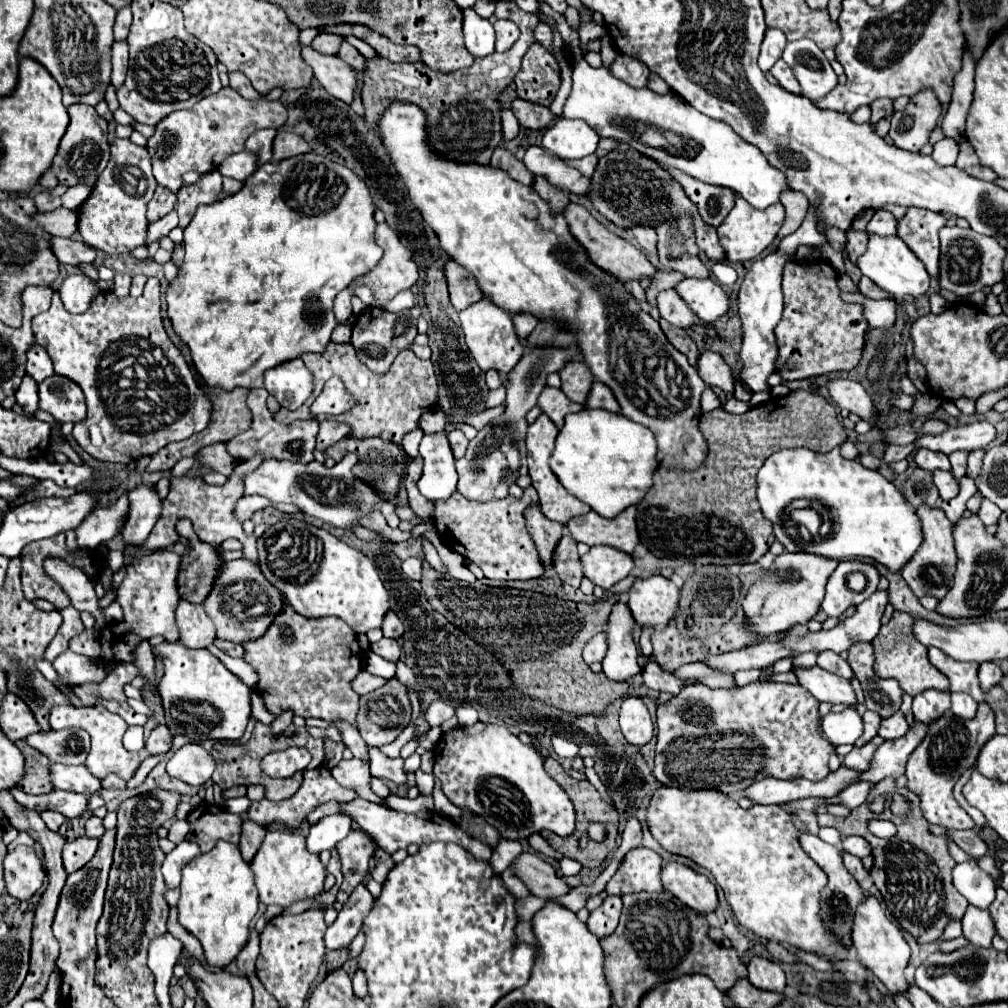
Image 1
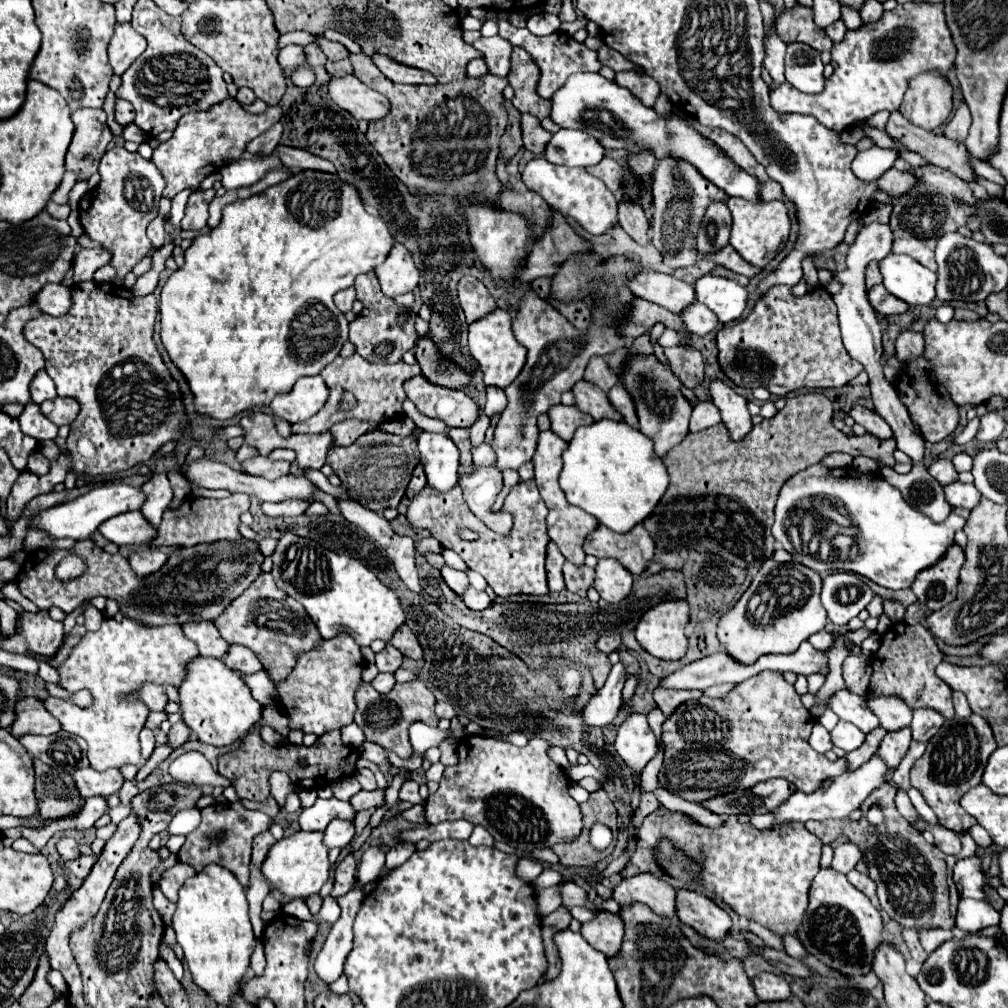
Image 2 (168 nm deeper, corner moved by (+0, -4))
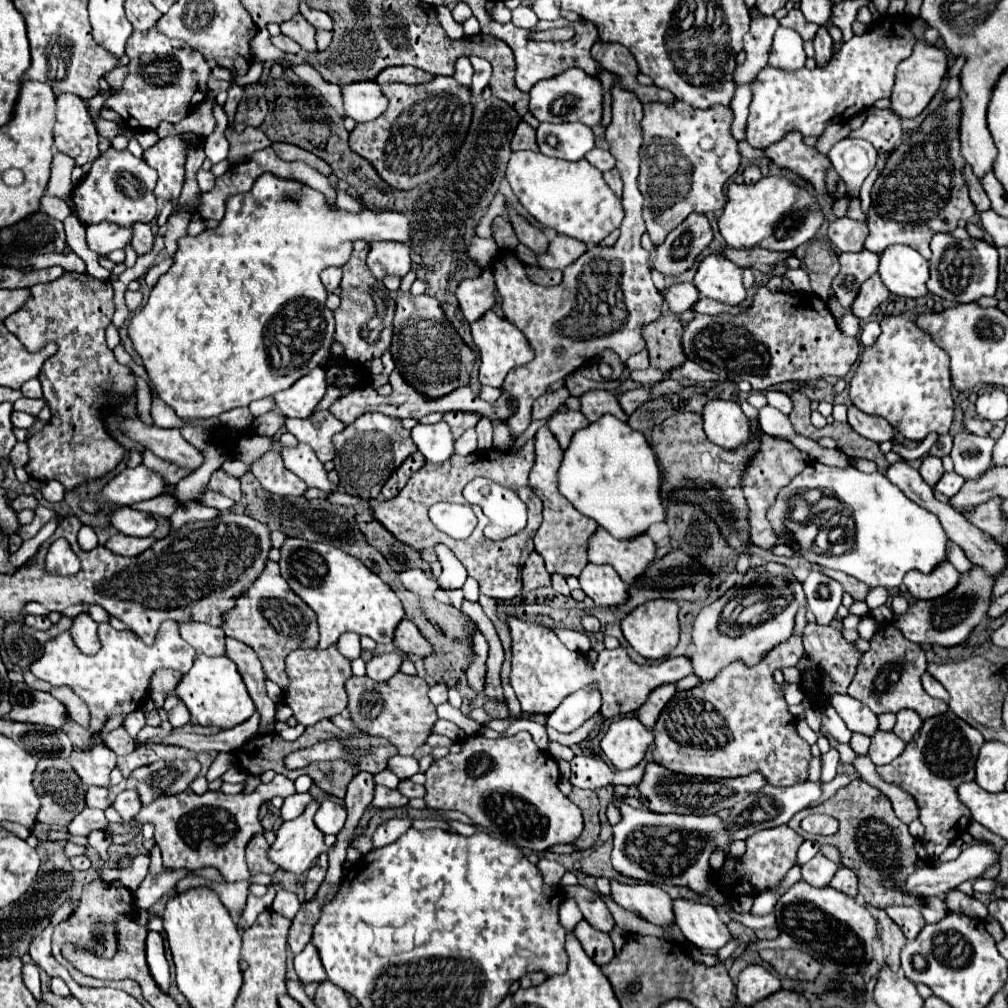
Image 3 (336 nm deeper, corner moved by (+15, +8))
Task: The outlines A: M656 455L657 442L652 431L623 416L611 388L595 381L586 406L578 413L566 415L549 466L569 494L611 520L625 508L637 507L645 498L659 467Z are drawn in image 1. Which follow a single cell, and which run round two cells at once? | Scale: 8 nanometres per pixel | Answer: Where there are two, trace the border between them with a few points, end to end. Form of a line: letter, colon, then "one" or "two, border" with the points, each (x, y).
A: two, border (585, 406), (603, 409), (620, 413)

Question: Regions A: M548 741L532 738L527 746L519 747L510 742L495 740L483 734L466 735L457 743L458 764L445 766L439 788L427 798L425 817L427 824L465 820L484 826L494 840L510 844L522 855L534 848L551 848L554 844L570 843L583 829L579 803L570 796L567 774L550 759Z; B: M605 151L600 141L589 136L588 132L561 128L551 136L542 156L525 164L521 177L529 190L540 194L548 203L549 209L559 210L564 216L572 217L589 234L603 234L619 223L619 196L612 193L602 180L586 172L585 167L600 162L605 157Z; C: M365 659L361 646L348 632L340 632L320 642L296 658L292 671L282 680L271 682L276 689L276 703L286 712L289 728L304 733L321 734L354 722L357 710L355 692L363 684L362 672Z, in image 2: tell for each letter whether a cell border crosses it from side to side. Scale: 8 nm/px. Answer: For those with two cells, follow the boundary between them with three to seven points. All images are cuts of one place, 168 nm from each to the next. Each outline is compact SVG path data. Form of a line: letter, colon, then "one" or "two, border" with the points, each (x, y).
A: one
B: two, border (542, 156), (553, 163), (584, 167)
C: one

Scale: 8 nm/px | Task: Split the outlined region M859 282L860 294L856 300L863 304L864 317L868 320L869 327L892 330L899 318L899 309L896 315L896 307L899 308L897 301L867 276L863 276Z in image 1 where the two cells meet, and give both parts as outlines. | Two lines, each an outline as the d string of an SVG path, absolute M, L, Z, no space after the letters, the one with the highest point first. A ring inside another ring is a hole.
M863 276L859 282L859 293L863 294L865 298L871 298L872 300L893 299L892 294L882 290L880 286L874 284L867 276Z
M858 294L859 304L863 304L864 317L868 320L872 329L892 330L893 325L899 318L899 309L896 315L896 307L899 304L895 299L872 300L865 298L863 294Z

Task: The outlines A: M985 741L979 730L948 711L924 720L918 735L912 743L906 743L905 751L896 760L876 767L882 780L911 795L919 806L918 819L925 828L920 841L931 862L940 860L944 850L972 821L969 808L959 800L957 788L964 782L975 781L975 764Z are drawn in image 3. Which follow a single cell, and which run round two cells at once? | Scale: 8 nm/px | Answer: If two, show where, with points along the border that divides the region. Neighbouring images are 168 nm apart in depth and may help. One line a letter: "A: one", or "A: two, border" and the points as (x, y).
A: one

